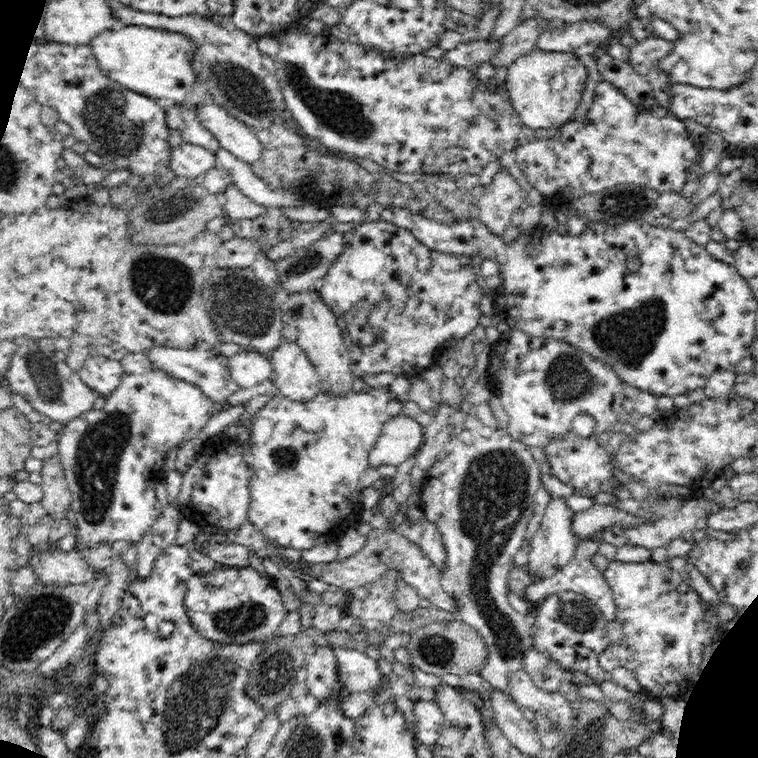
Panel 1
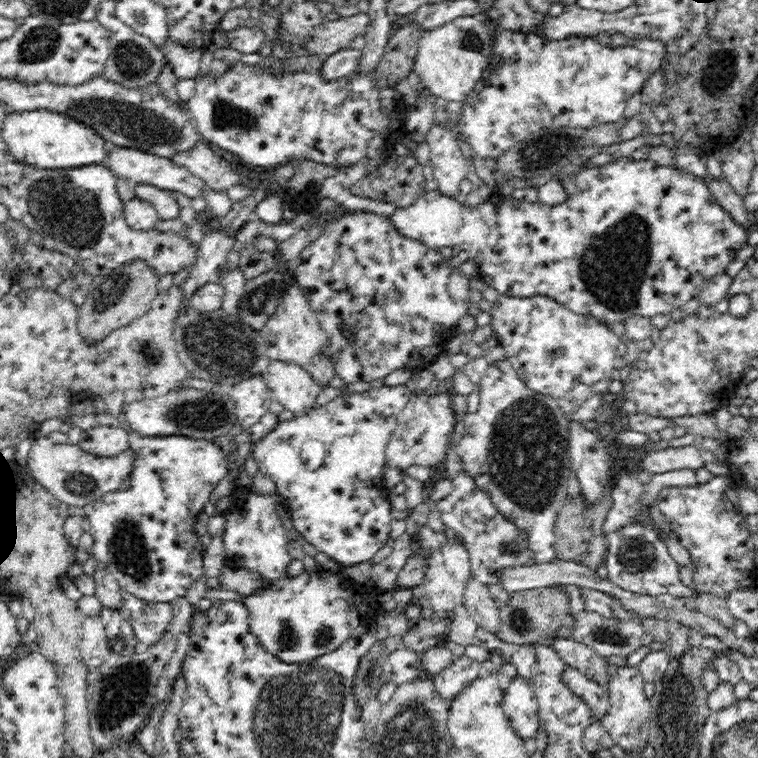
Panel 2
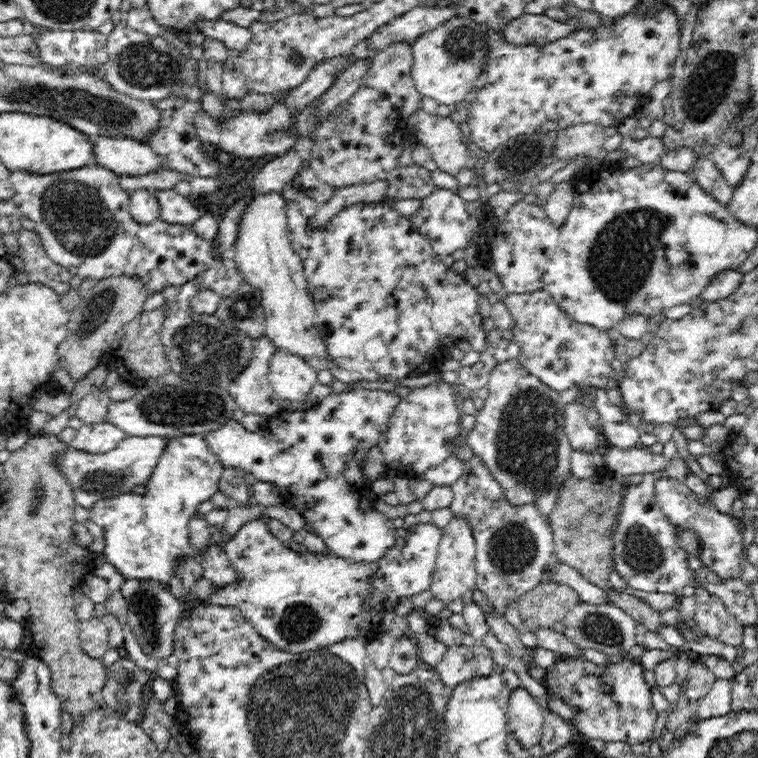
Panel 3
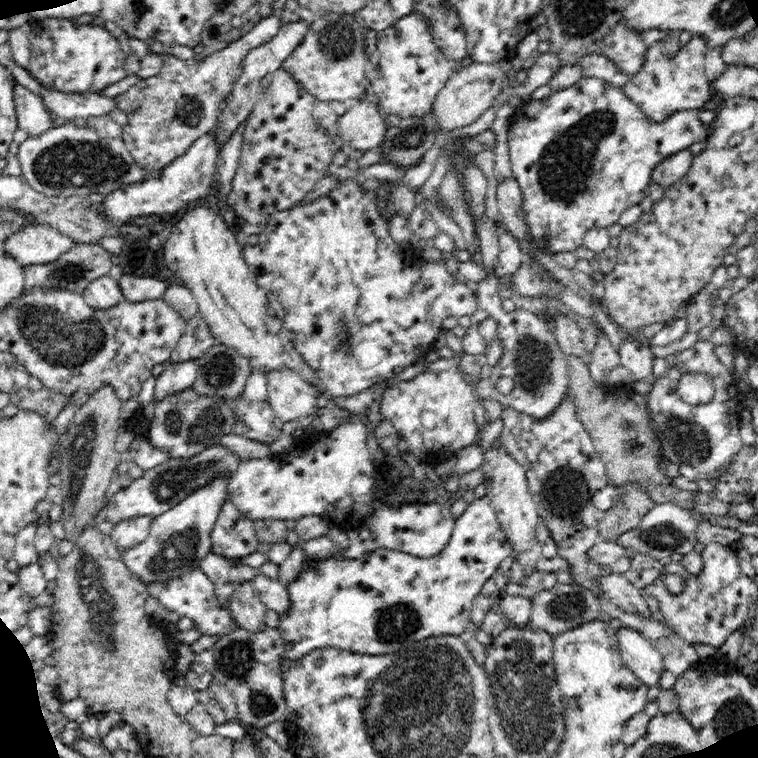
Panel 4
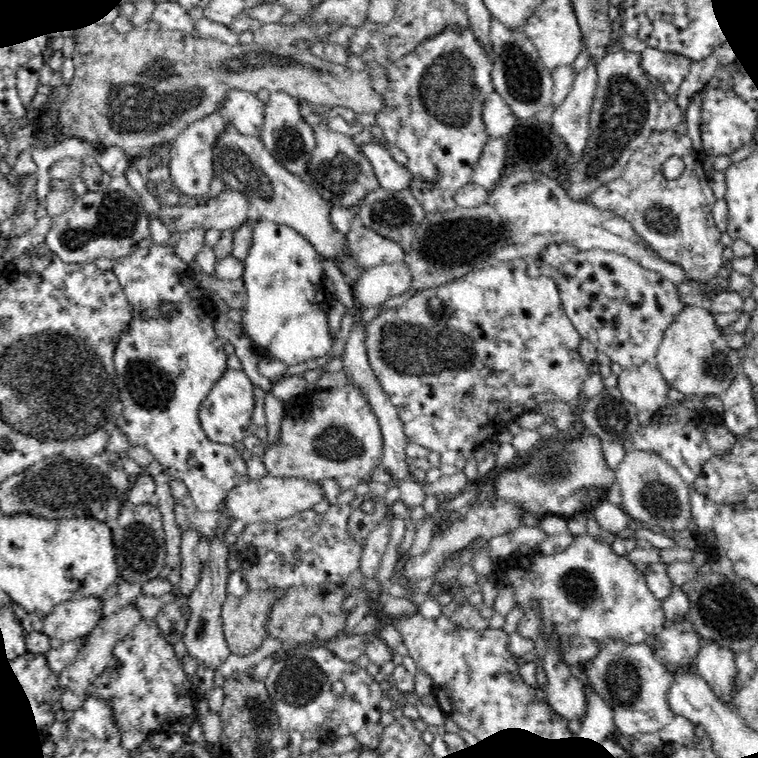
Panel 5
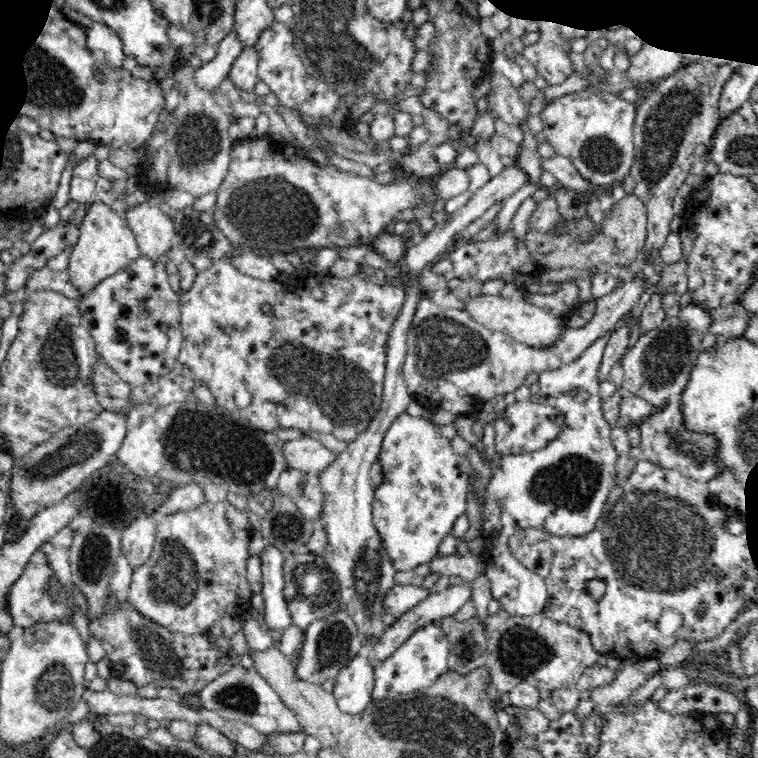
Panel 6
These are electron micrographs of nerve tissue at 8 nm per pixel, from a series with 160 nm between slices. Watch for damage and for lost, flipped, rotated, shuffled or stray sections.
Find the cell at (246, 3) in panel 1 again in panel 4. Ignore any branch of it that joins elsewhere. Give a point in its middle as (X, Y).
(73, 59)

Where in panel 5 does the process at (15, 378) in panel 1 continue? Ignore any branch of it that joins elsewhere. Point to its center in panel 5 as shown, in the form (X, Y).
(242, 163)

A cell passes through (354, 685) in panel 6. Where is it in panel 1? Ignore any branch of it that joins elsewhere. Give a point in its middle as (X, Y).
(102, 374)

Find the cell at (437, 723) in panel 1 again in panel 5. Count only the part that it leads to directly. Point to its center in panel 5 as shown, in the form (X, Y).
(76, 619)

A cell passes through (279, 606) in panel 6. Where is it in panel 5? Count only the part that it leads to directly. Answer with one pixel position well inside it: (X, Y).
(391, 176)

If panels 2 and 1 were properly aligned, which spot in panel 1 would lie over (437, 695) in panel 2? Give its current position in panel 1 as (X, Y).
(349, 699)

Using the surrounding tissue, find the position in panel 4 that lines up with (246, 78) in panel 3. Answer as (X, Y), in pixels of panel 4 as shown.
(151, 142)

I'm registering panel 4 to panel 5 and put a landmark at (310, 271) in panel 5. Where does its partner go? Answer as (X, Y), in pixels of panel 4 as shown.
(278, 458)

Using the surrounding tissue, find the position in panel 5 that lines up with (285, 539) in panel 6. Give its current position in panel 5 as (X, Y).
(375, 194)

